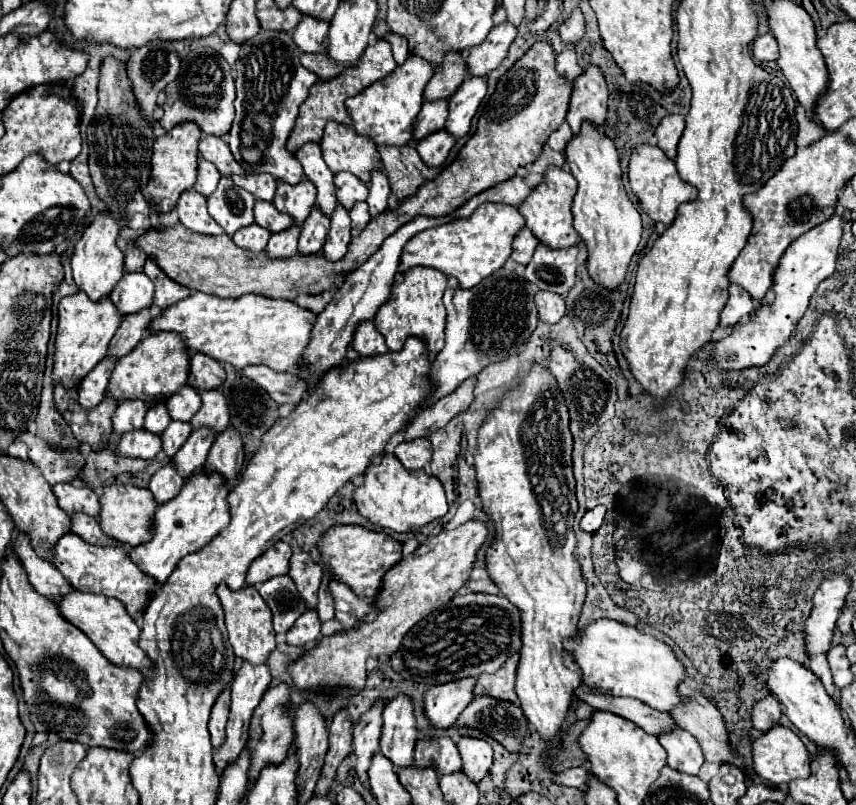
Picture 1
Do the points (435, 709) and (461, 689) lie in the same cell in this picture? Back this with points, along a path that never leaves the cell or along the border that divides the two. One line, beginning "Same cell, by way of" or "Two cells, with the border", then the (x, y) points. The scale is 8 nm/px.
Same cell, by way of (436, 710)

